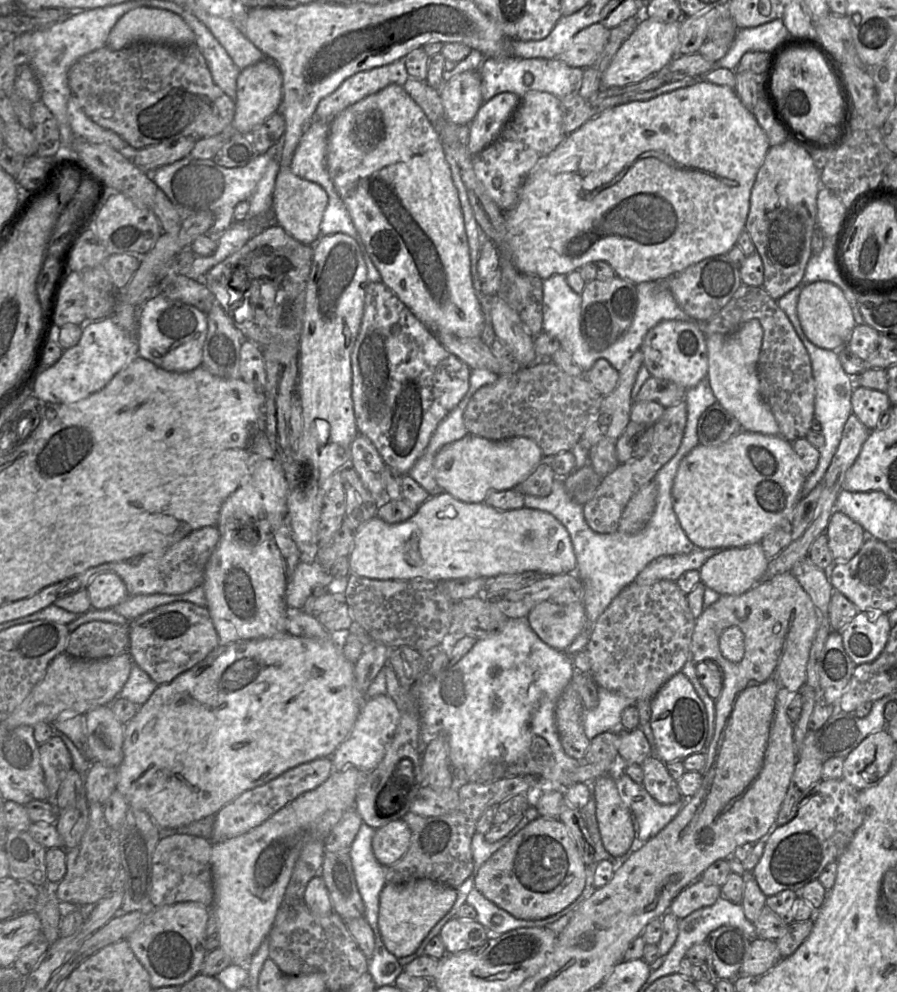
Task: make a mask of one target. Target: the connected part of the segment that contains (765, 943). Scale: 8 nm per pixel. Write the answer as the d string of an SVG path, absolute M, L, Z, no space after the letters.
M755 938L750 943L740 975L762 976L774 967L782 956L776 941Z

